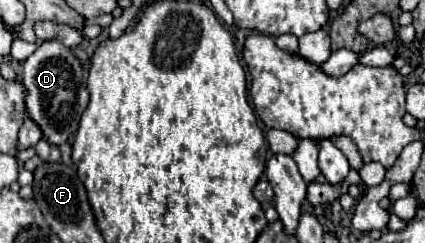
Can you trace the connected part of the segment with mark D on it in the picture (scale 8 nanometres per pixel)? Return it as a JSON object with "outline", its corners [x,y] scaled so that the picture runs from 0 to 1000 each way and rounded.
{"outline":[[[132,156],[94,173],[80,222],[56,255],[52,346],[61,362],[61,461],[99,535],[104,576],[118,601],[146,601],[165,584],[184,535],[188,477],[212,412],[198,346],[193,263],[179,222]]]}

